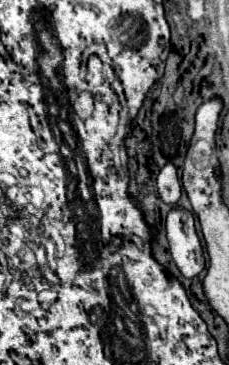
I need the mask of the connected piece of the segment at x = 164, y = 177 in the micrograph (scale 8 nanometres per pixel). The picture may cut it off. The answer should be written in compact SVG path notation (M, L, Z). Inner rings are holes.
M173 164L161 168L157 176L157 190L165 204L175 204L181 198L181 182L177 176L177 168Z

